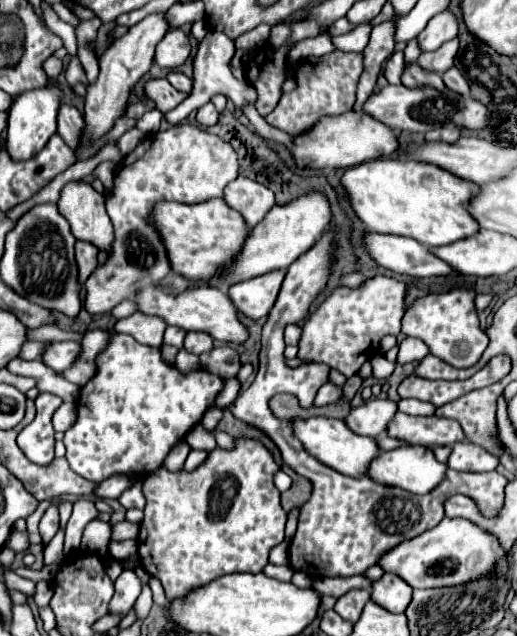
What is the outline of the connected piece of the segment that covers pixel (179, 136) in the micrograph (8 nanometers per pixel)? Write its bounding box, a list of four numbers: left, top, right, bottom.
[84,125,238,313]

